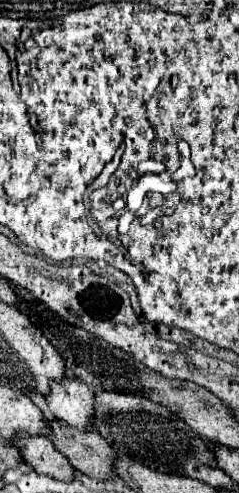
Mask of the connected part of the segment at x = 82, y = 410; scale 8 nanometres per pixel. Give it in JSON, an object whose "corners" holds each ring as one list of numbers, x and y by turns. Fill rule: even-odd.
{"corners":[[65,379,63,383,51,383,51,395,47,397,49,411,57,421,65,421,71,427,93,427,93,391,81,383,81,379]]}

